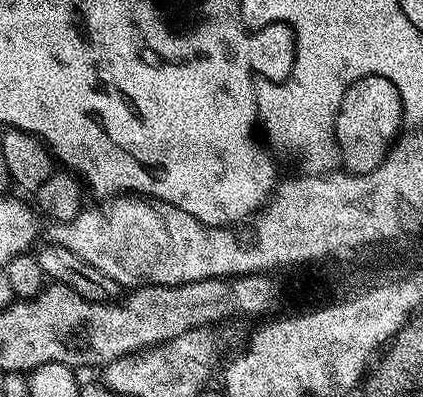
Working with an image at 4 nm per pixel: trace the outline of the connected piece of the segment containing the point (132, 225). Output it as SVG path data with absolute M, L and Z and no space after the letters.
M126 193L104 200L102 207L86 206L69 223L56 224L52 229L52 242L71 249L87 265L95 265L99 273L107 273L118 288L132 289L151 285L179 285L200 279L220 279L229 277L229 234L234 231L228 227L206 227L191 213L171 206L170 203L154 201L148 197Z

